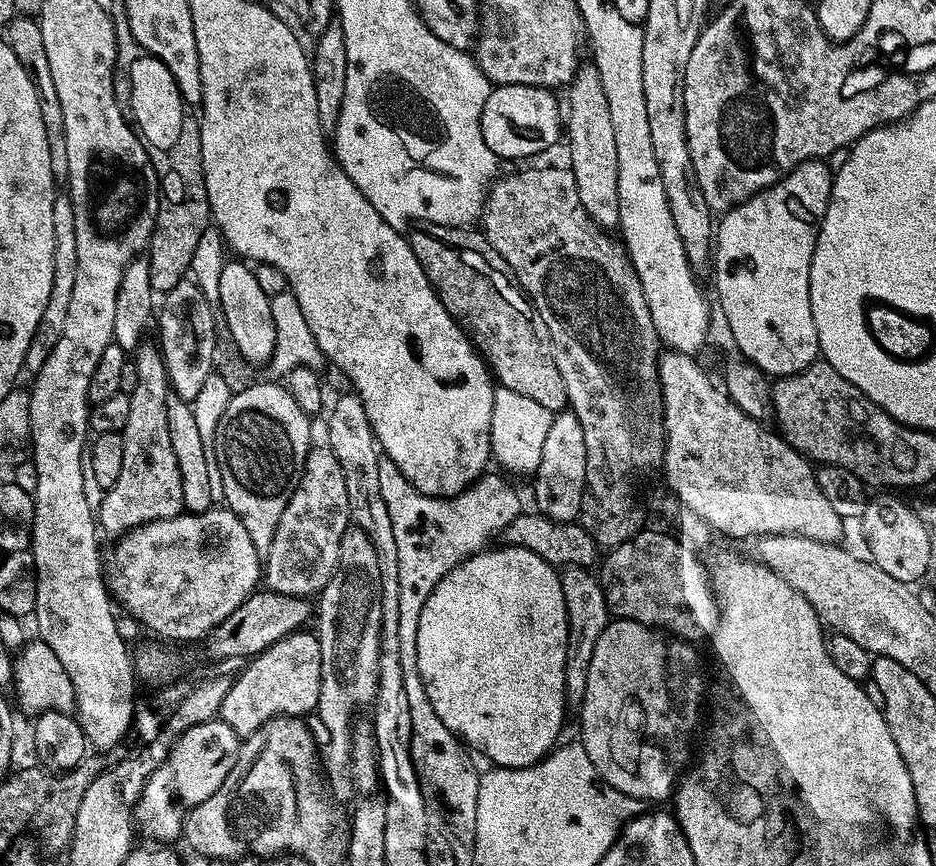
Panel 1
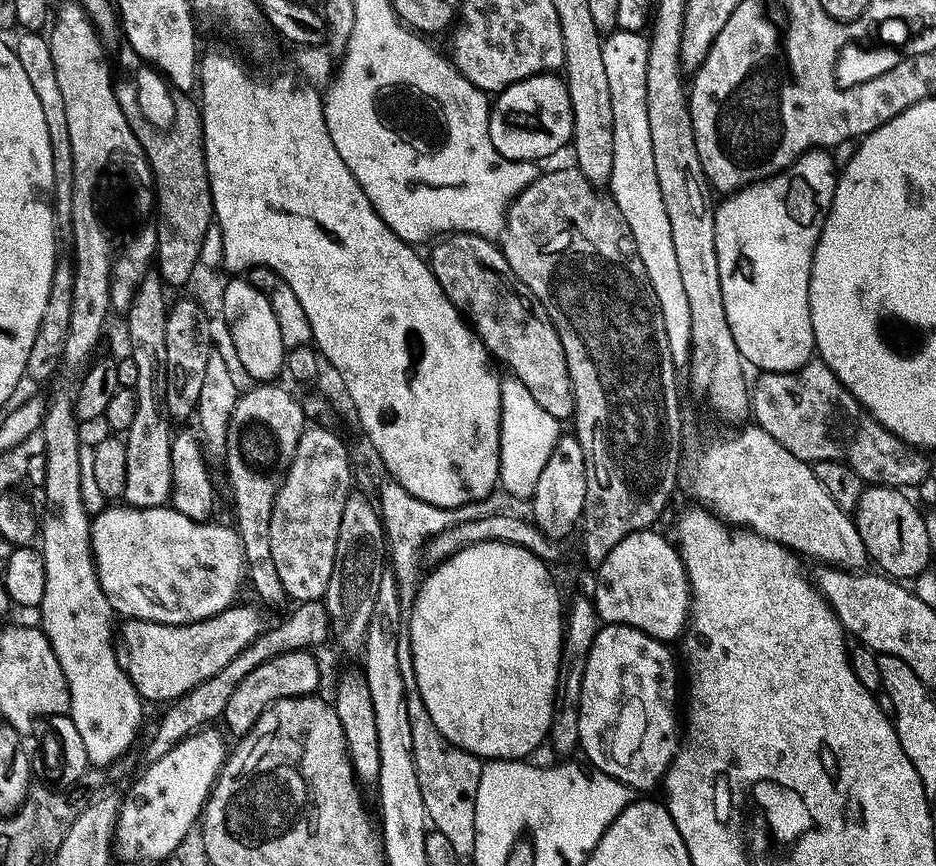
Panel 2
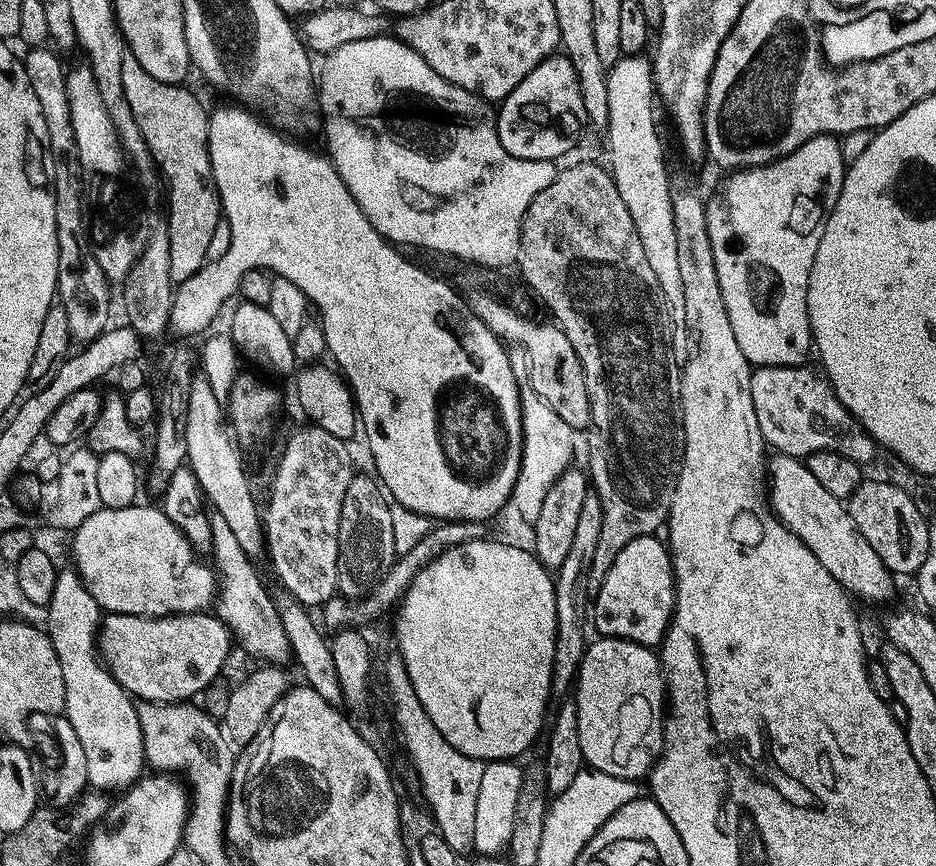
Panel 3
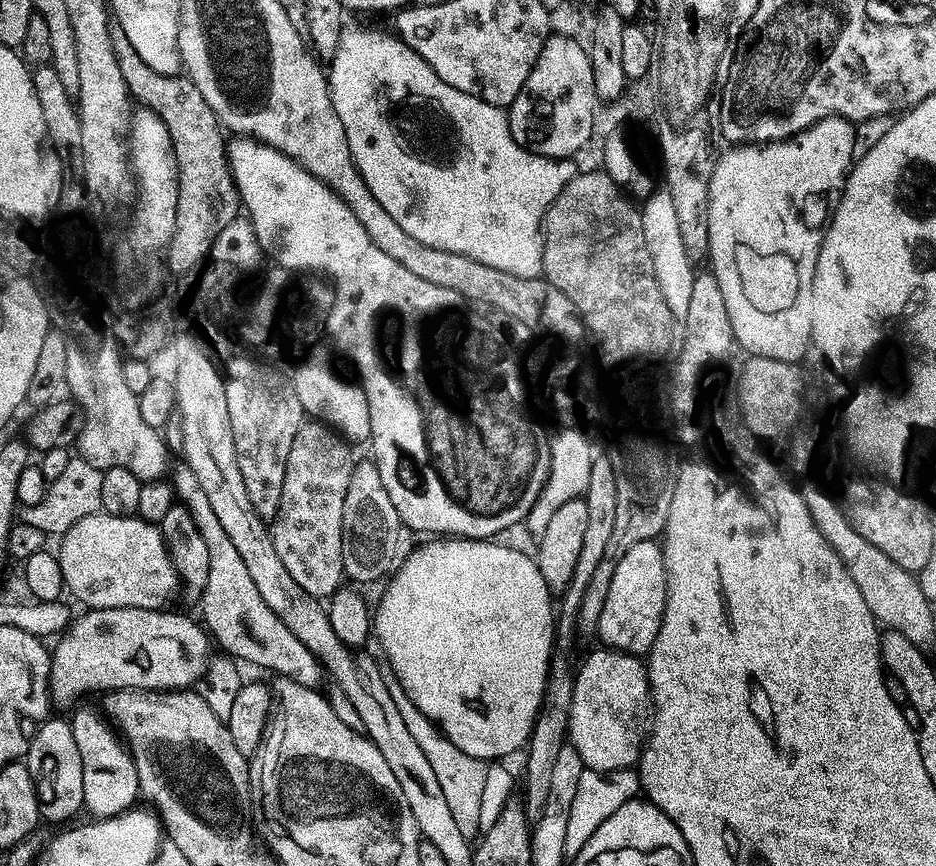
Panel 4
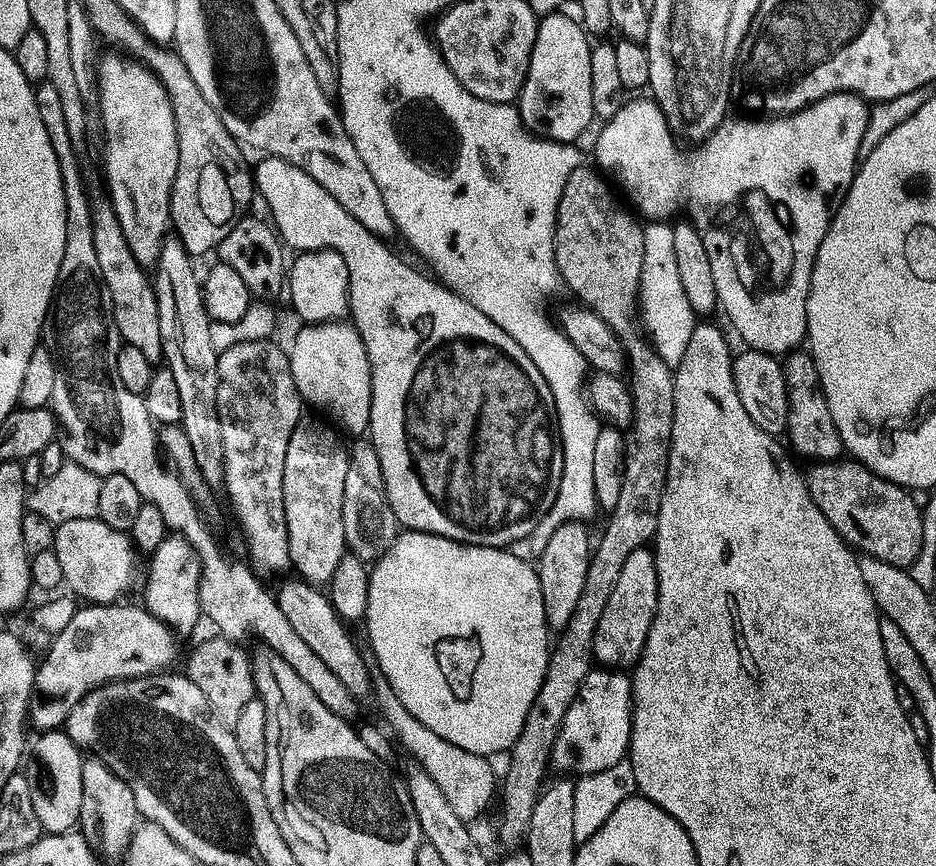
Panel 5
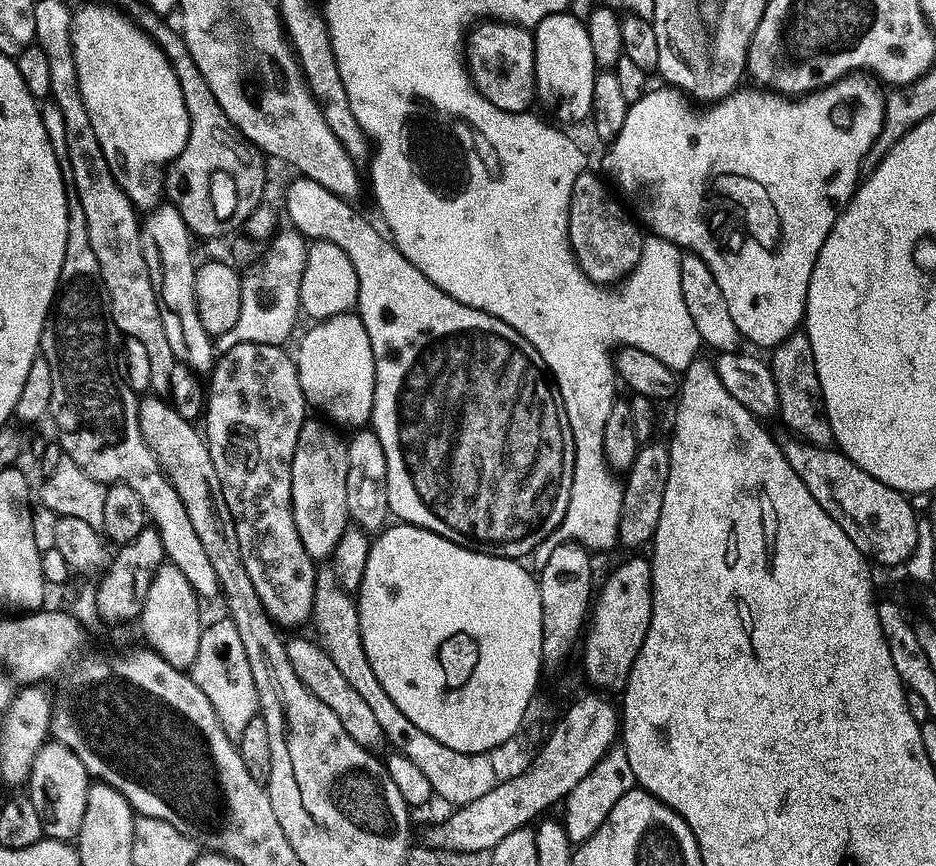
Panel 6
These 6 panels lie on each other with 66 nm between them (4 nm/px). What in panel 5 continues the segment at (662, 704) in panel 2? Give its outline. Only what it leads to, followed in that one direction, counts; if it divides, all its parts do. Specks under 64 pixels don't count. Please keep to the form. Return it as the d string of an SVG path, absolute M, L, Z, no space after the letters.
M593 670L582 682L570 714L560 731L559 747L569 748L576 759L576 768L584 776L625 763L632 750L632 713L634 711L634 680L620 670Z

